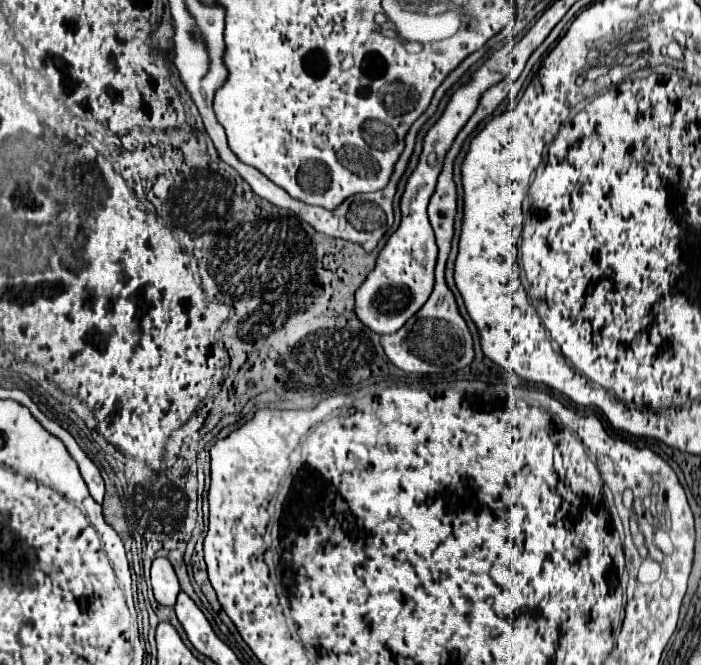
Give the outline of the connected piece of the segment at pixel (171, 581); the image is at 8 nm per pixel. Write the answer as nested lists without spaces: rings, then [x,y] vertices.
[[[157,558],[151,565],[151,586],[161,606],[173,606],[179,594],[179,580],[167,558]]]

